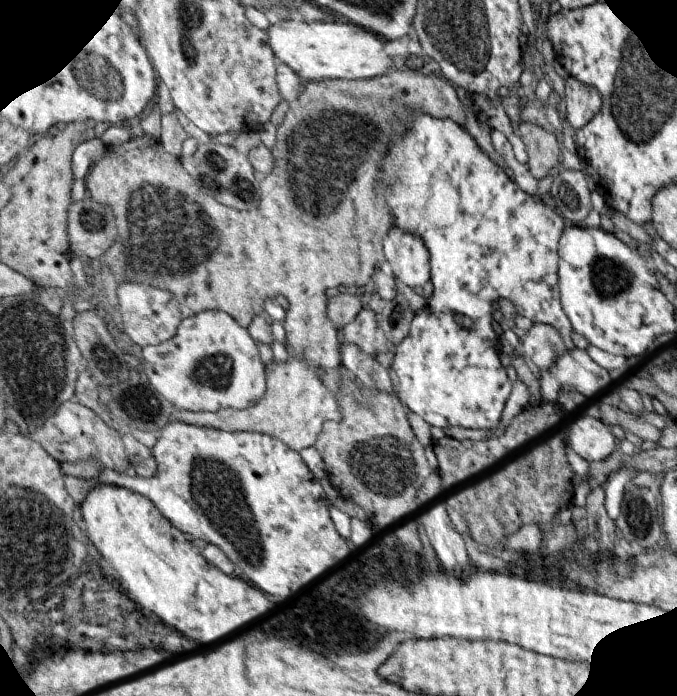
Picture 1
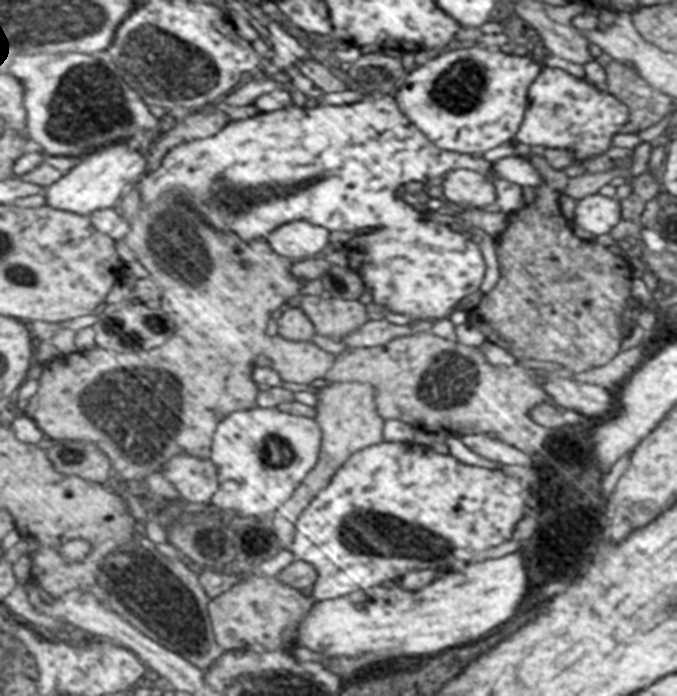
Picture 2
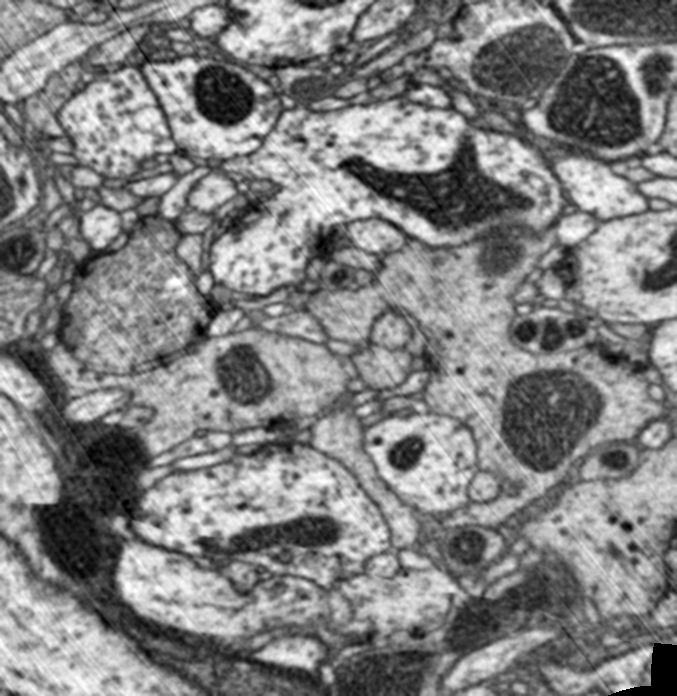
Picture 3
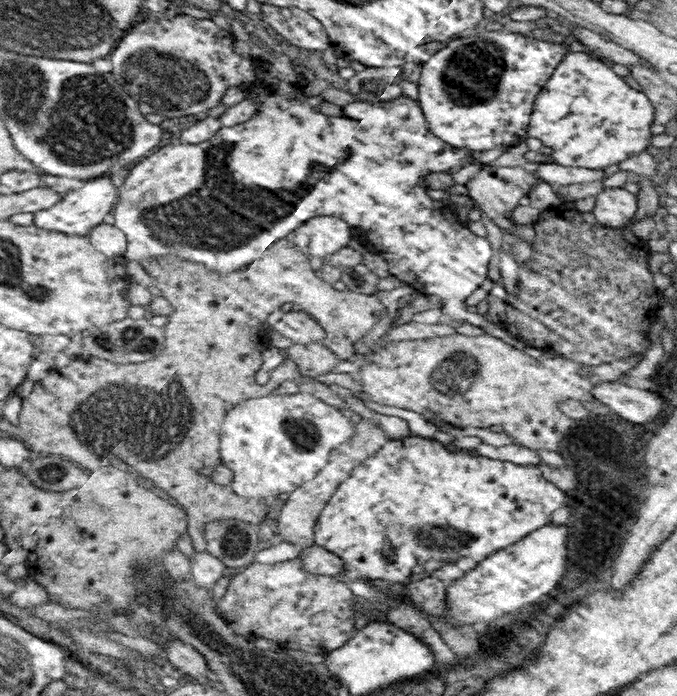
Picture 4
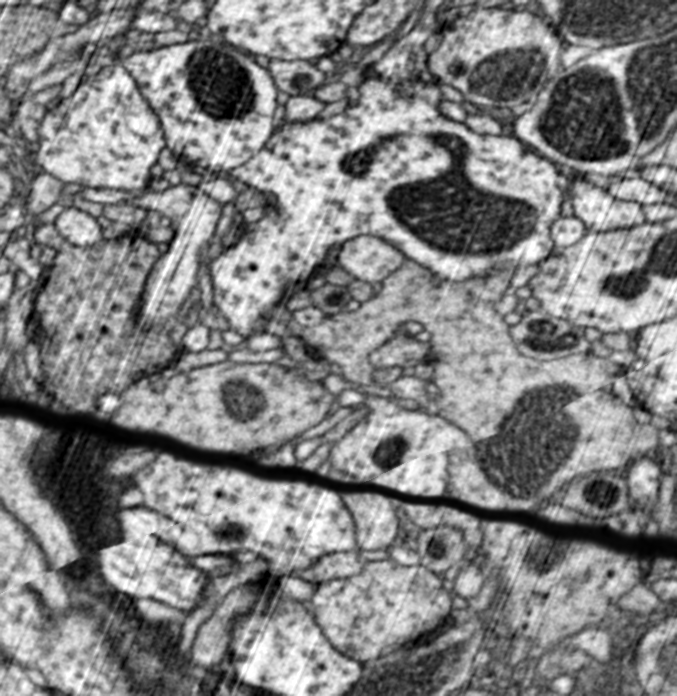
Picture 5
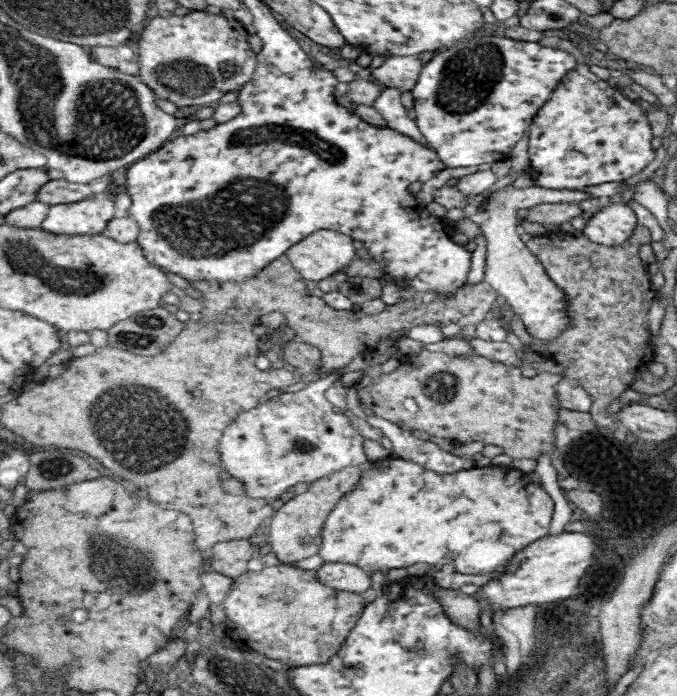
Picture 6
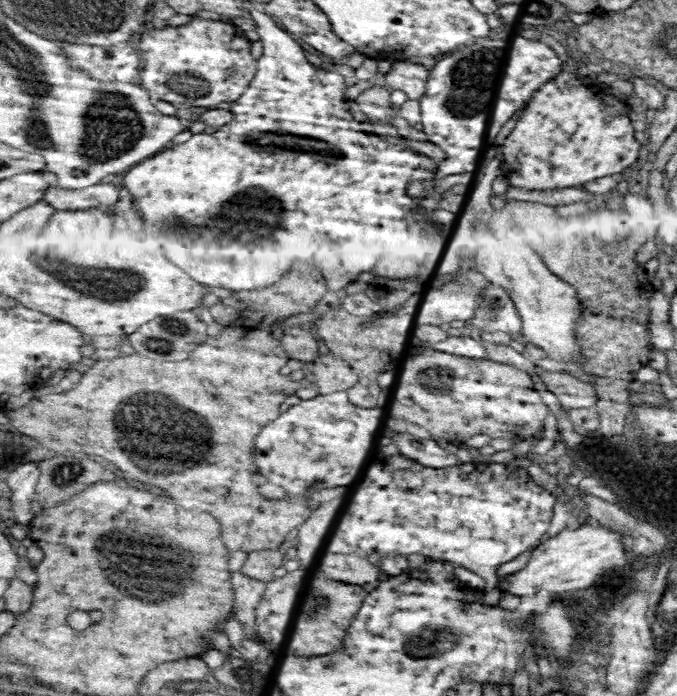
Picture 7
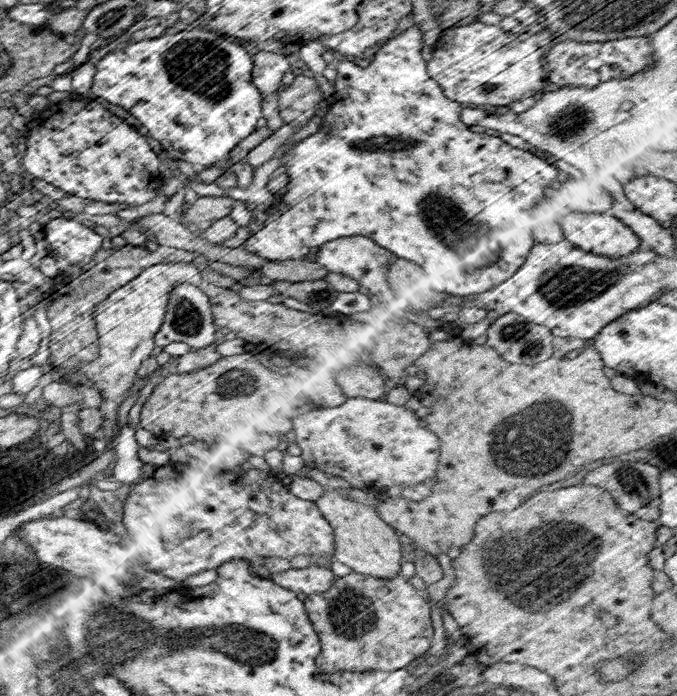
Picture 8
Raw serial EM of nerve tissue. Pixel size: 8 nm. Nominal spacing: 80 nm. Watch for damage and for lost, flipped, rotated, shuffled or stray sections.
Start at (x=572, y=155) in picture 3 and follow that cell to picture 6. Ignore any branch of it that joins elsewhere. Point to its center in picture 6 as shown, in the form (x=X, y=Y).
(x=92, y=216)

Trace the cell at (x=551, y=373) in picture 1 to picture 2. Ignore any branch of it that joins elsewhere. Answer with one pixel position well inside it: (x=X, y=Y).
(x=522, y=172)

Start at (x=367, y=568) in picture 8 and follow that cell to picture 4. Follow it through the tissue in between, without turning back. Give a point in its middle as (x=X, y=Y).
(x=300, y=512)

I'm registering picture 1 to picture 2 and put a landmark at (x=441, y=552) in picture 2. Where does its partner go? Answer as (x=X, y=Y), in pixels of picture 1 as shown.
(x=254, y=567)

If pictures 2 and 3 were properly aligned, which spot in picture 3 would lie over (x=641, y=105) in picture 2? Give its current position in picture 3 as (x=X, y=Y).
(x=53, y=104)

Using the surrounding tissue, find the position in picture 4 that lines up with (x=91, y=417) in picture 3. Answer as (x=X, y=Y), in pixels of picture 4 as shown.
(x=609, y=407)

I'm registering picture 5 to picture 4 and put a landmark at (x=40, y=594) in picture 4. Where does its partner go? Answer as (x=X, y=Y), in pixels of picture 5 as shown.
(x=639, y=578)

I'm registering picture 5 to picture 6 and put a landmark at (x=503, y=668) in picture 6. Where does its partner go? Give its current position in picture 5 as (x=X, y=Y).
(x=164, y=658)

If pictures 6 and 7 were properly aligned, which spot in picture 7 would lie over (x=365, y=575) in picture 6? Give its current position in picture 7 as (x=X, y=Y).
(x=360, y=569)

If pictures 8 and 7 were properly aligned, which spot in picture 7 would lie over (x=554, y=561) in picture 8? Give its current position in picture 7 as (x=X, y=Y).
(x=138, y=559)

